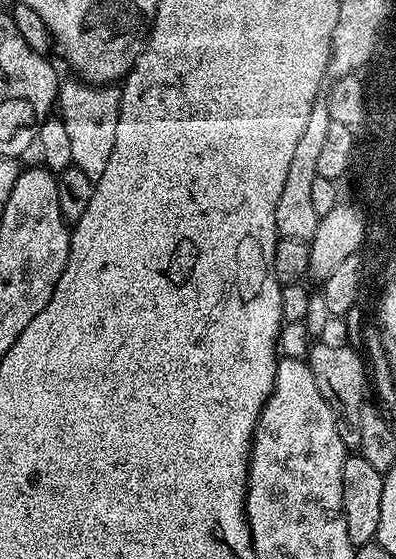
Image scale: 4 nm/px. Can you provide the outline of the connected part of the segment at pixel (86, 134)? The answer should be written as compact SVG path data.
M72 79L76 81L61 80L60 92L58 94L58 115L66 123L66 132L70 138L72 148L72 163L78 167L78 171L83 171L84 174L90 175L92 181L102 179L102 171L106 171L106 163L110 163L110 151L114 151L114 134L118 131L118 111L120 110L120 90L115 84L93 85L83 79Z

